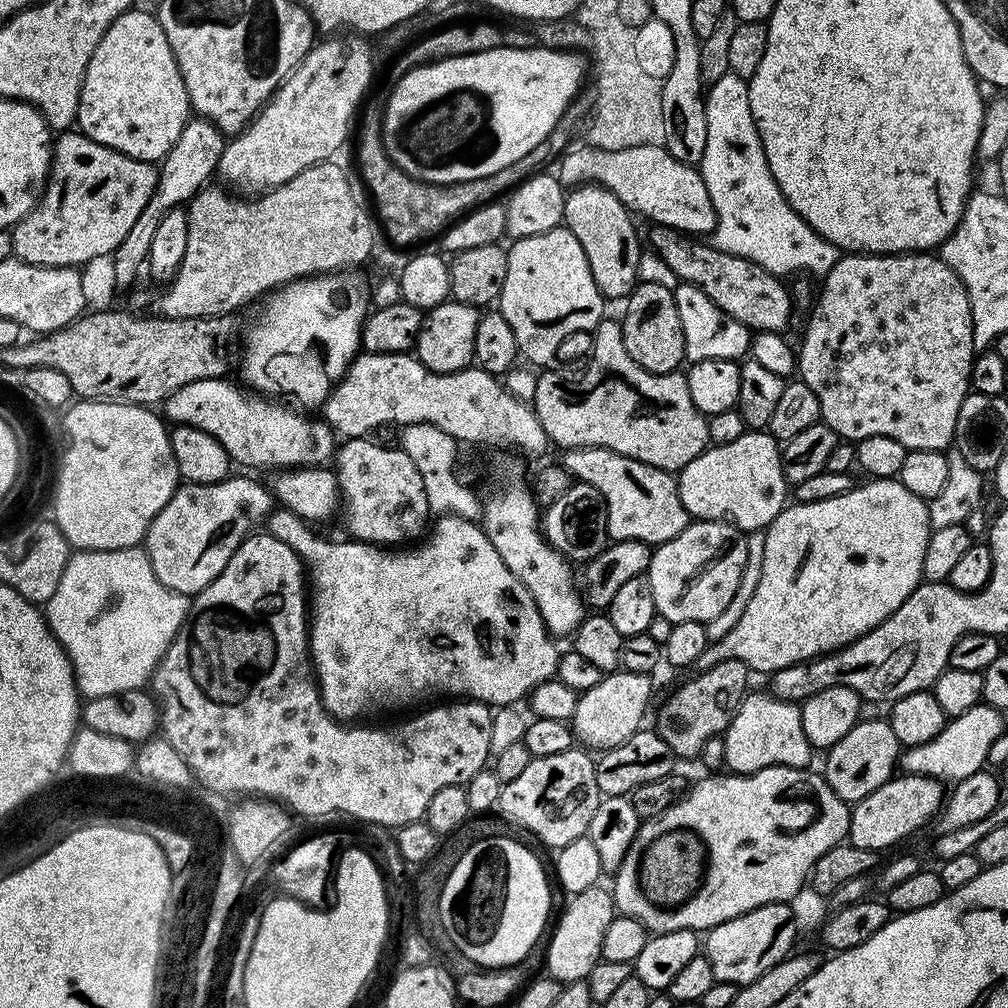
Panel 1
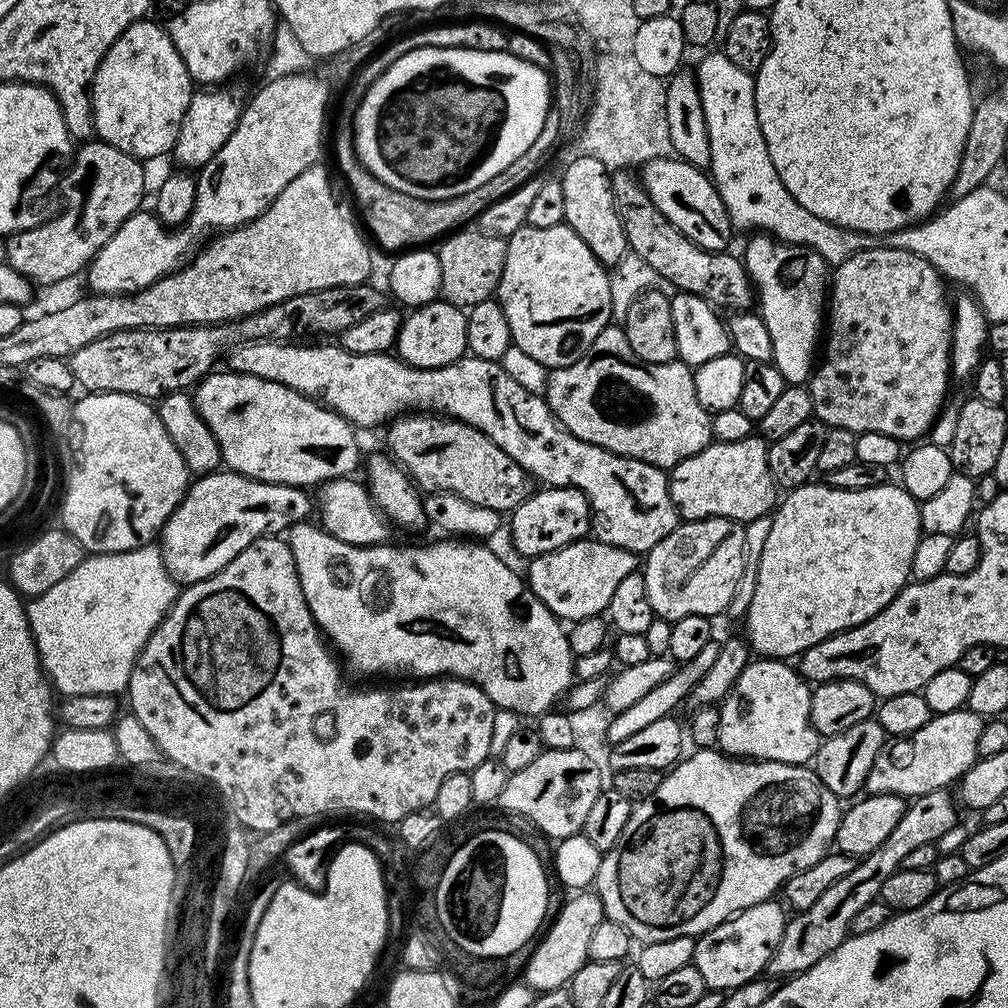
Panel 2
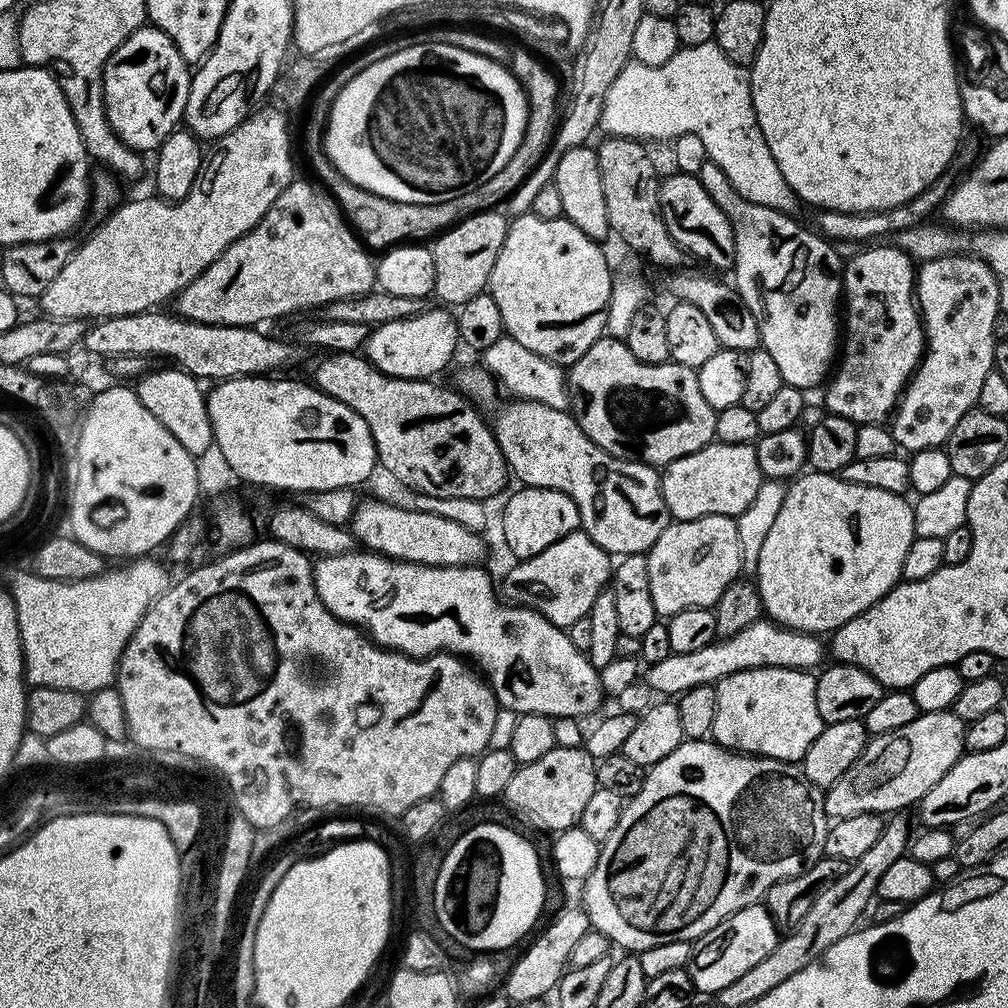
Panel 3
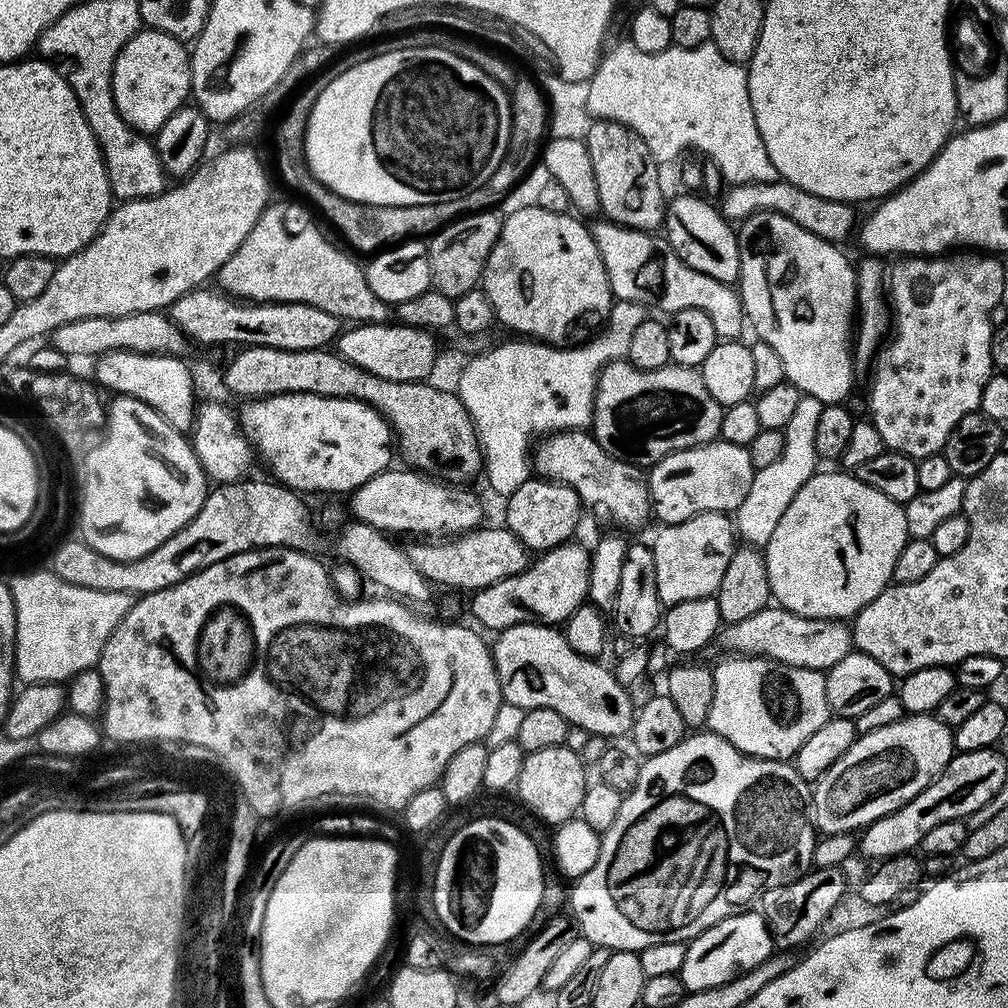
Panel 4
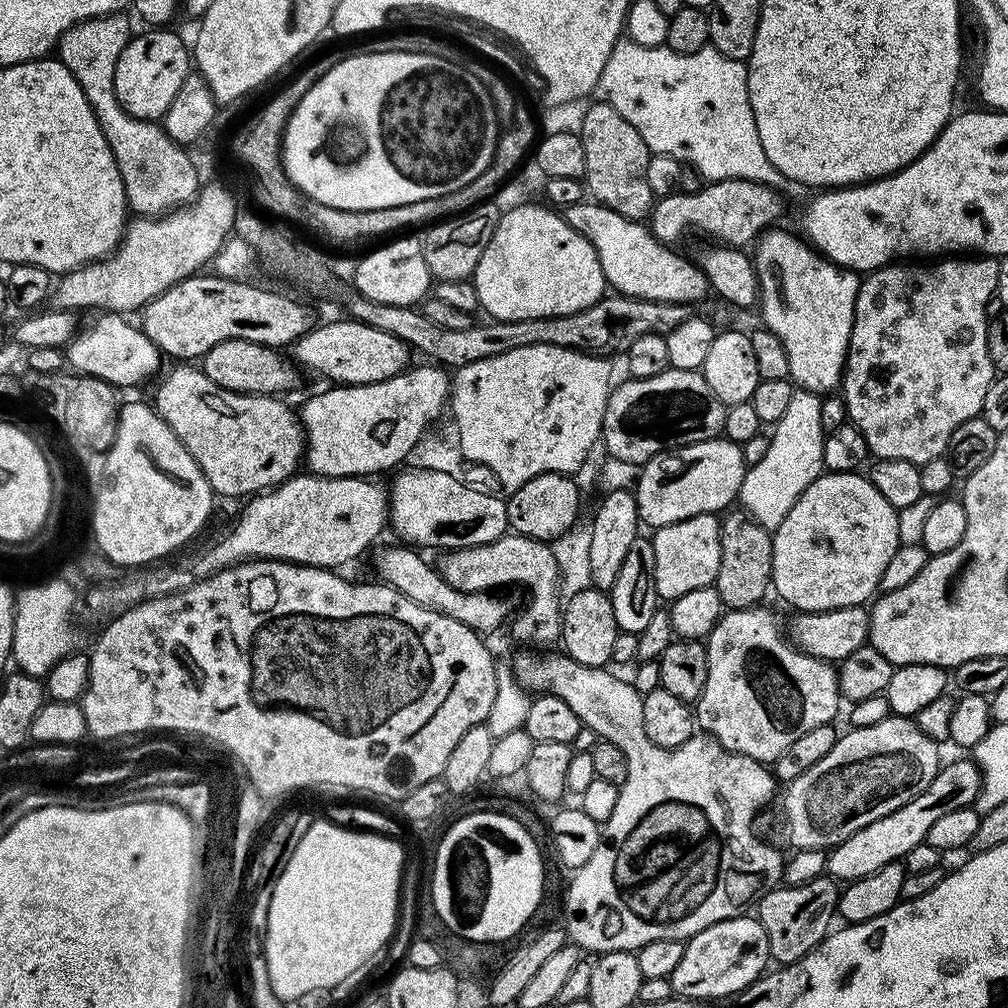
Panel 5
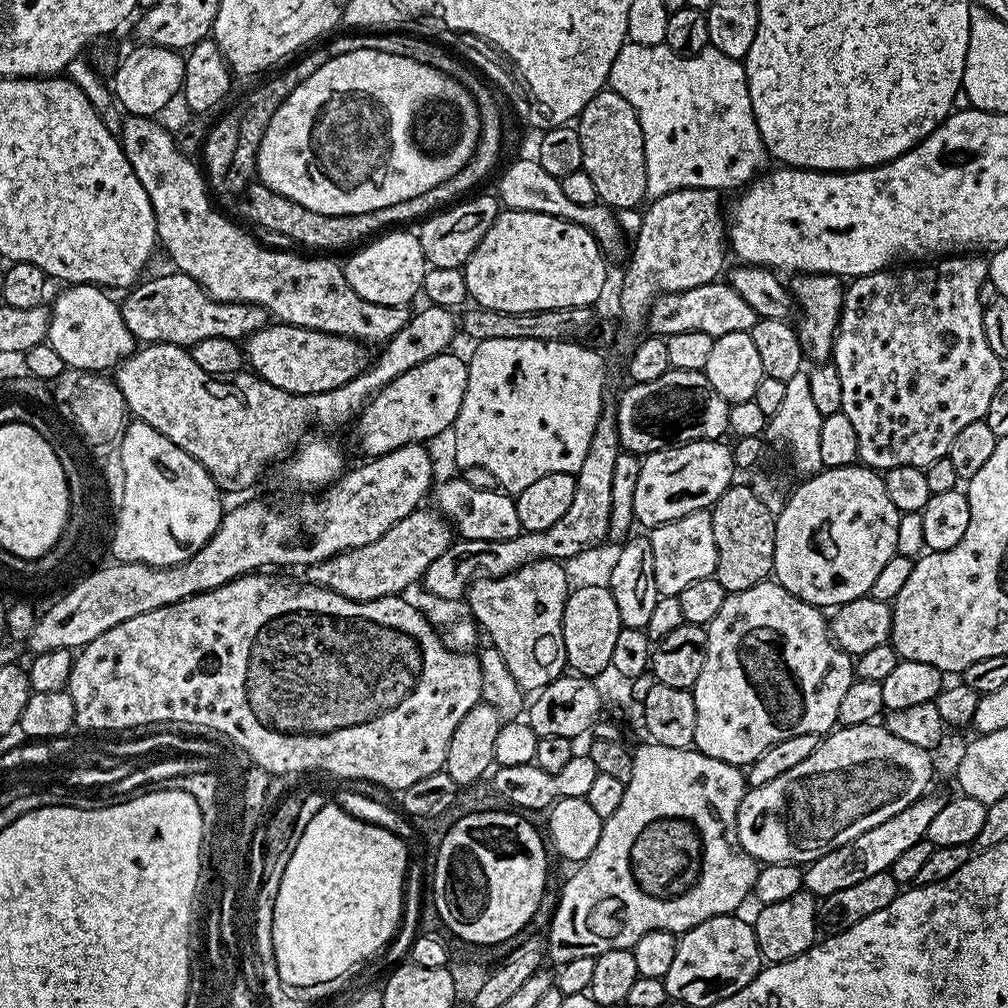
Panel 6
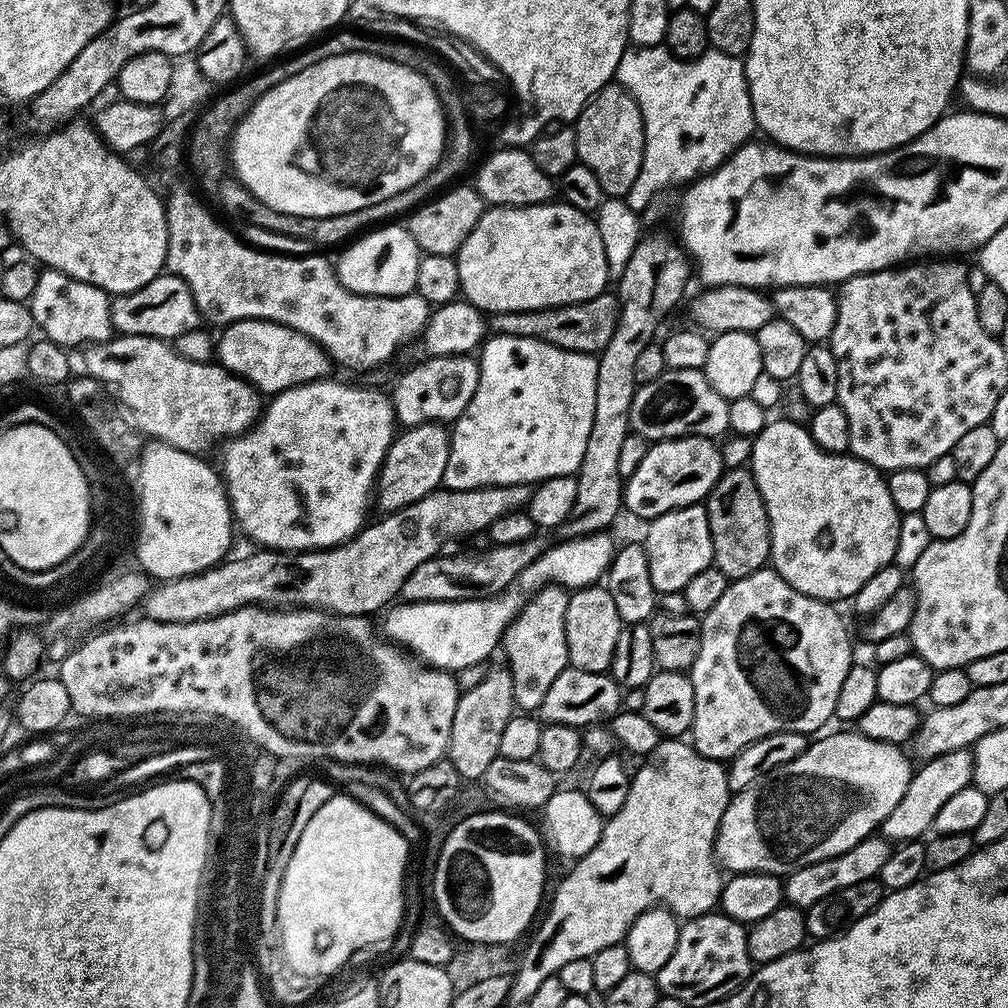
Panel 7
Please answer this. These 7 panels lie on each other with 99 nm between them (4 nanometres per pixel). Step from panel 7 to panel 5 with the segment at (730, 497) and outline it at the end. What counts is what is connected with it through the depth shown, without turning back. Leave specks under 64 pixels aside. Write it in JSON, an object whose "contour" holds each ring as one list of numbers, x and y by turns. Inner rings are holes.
{"contour":[[735,511,720,520,720,561,714,585,728,610,757,607,772,588,772,532,747,512]]}

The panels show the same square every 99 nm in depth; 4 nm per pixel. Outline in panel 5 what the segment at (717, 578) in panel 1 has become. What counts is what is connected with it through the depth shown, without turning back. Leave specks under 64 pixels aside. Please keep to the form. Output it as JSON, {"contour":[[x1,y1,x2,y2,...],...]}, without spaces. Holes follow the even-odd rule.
{"contour":[[713,513,662,526,651,533,650,539,654,546,656,594,661,601,671,602,689,590,715,585,720,561,720,520]]}

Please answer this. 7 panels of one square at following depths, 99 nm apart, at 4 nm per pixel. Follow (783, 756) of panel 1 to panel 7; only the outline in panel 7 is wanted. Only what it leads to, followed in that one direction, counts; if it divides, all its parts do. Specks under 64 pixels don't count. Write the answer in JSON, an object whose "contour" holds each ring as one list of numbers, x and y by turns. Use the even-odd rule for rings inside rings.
{"contour":[[768,566,729,583,726,594,718,598,714,610,703,613,698,658,694,658,690,669,694,686,690,743,698,754,728,762,743,748,770,734,816,734,828,719,833,719,838,689,852,668,854,657,848,628,832,608,835,607,827,600,794,590,794,586,787,584]]}

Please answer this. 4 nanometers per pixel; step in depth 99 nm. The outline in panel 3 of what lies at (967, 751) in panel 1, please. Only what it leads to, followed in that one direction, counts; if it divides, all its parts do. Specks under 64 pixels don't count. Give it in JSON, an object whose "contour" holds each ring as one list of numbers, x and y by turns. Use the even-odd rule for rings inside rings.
{"contour":[[921,712,910,726,902,726,899,730,890,730,890,734,882,734,869,739,868,744,862,750,862,754,824,792,824,809,830,818,839,818,841,816,853,816,854,814,866,814,874,812,877,814,896,814,901,810,908,810,911,806,919,805,920,800,942,779,942,774,954,766,960,757,966,751,965,747,965,729,966,725,963,720,957,718,955,712]]}

